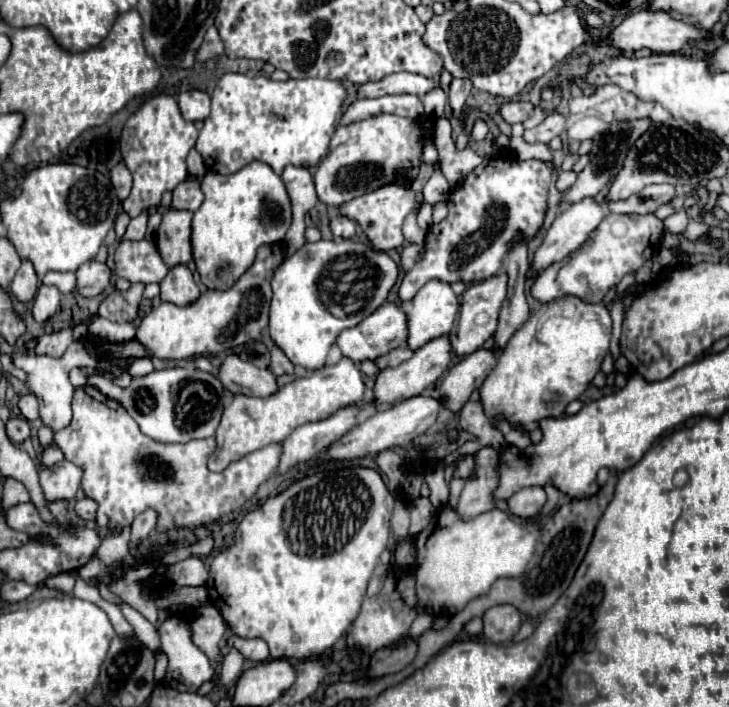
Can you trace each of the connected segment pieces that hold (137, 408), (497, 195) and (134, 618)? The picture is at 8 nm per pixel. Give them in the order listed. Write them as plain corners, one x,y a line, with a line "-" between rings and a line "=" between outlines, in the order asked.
196,368
154,370
148,376
132,378
132,384
128,388
116,386
102,374
90,374
86,384
98,388
104,396
118,400
138,422
140,430
158,442
170,444
190,442
194,438
210,438
220,424
224,388
220,380
210,372
202,372
=
496,152
486,158
484,164
476,166
456,188
452,188
446,204
448,204
448,216
440,224
432,224
426,234
426,248
422,258
414,264
412,270
408,270
402,278
398,296
402,302
412,300
416,292
430,280
442,280
442,282
480,282
486,278
496,276
502,270
504,254
518,242
526,242
528,238
534,238
544,224
546,206
548,206
548,186
552,182
550,168
542,160
516,160
508,152
=
122,602
118,608
122,610
124,618
126,618
126,620
130,622
130,626
134,628
136,638
138,638
146,648
150,648
152,652
158,652
158,650
160,650
160,636
158,636
156,626
152,626
138,610
134,610
134,608
128,606
126,602

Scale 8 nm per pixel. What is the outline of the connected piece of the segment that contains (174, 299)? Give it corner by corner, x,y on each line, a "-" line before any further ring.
184,264
172,266
166,274
166,278
160,282
162,302
172,302
172,304
178,304
178,306
186,306
186,304
192,304
198,296
200,296
200,288
194,282
192,272

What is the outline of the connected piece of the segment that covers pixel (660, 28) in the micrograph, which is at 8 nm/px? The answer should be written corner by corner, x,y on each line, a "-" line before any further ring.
638,10
634,14
630,14
620,26
616,26
610,32
608,42
622,52
636,52
640,48
650,48
652,52
658,52
658,54
672,54
672,52
678,52
690,40
706,40
706,38
710,38
710,30
676,20
664,10
660,10
660,12

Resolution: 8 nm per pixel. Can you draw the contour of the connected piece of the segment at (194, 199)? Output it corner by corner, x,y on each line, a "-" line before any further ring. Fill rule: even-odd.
184,180
178,184
172,192
172,204
170,210
190,210
196,212
204,200
204,194
200,190
198,180

